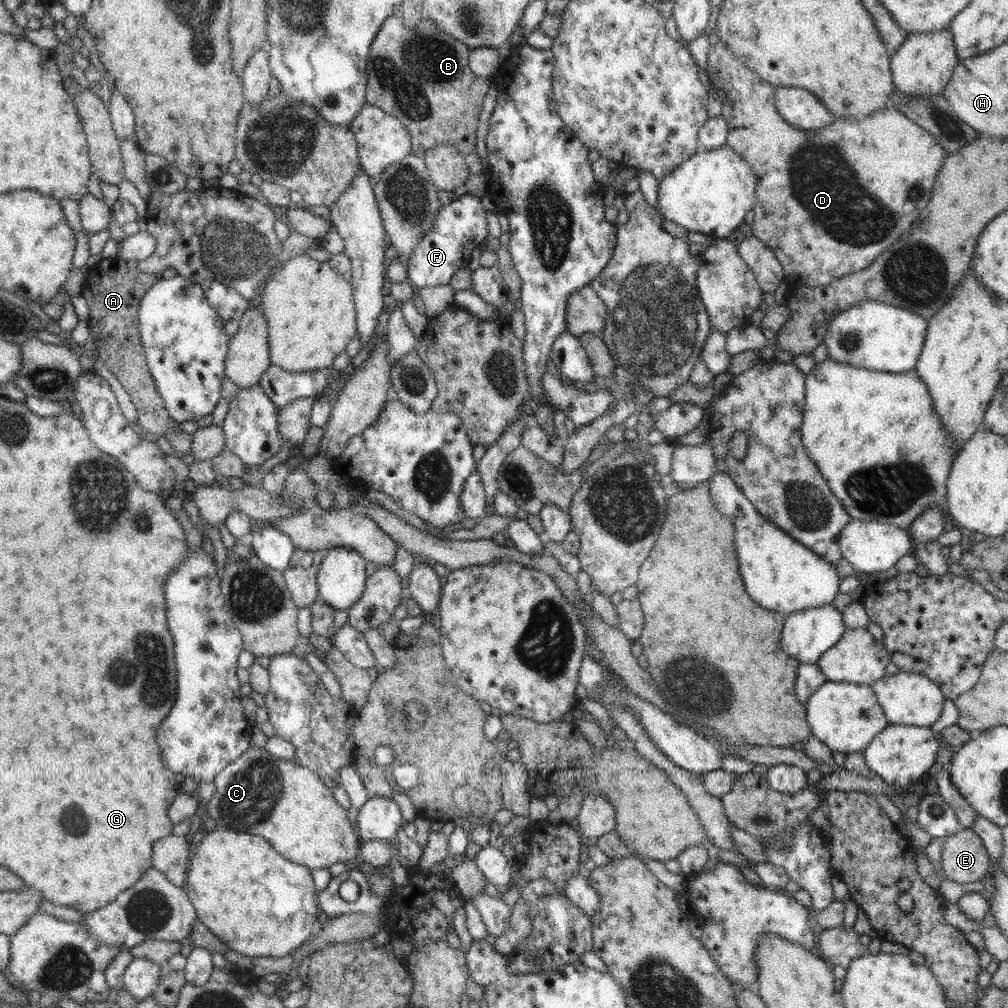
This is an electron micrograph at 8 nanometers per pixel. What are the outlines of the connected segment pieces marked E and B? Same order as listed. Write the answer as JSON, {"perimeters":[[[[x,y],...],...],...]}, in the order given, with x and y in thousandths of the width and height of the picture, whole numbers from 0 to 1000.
{"perimeters":[[[[953,822],[939,829],[934,846],[938,869],[946,875],[968,875],[980,867],[982,850],[964,822]]],[[[397,14],[387,15],[377,27],[377,30],[373,33],[369,44],[367,45],[367,54],[364,56],[363,71],[364,71],[364,82],[363,82],[363,104],[371,104],[378,107],[381,111],[388,113],[391,117],[394,117],[399,121],[400,125],[405,128],[408,135],[409,145],[408,151],[411,153],[417,153],[431,147],[437,143],[446,143],[450,147],[454,148],[459,154],[468,153],[472,151],[472,129],[474,129],[474,116],[478,111],[478,102],[480,101],[480,95],[488,82],[478,75],[472,75],[465,66],[465,50],[467,47],[462,46],[459,42],[454,42],[450,38],[446,38],[444,34],[437,32],[427,20],[419,18],[415,21],[415,24],[410,27],[404,27],[397,17]]]]}

